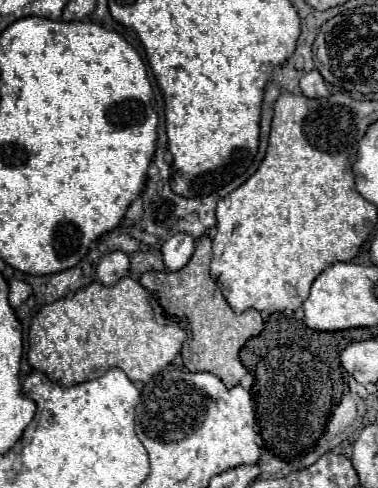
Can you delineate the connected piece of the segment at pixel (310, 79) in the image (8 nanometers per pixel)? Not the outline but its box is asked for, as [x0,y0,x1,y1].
[299,69,329,99]

